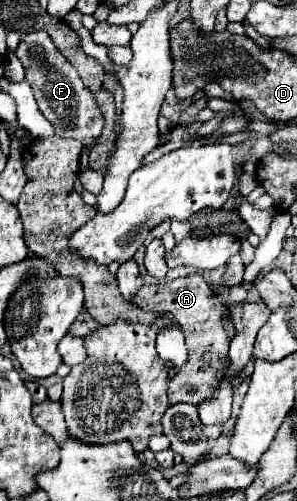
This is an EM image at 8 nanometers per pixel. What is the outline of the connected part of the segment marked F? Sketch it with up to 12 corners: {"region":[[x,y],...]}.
{"region":[[46,31],[16,57],[56,135],[88,143],[104,115]]}

